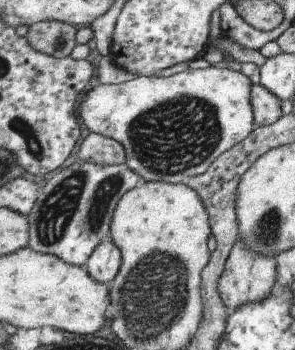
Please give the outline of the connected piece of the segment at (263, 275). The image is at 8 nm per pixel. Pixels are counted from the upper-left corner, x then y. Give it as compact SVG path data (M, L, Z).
M237 239L232 246L231 252L225 261L223 270L219 275L216 289L221 302L228 314L236 308L249 303L257 303L275 292L277 257L268 257L253 253L248 247Z

